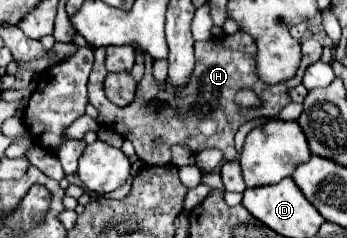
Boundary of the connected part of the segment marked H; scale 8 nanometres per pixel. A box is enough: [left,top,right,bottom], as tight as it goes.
[89,33,321,165]

